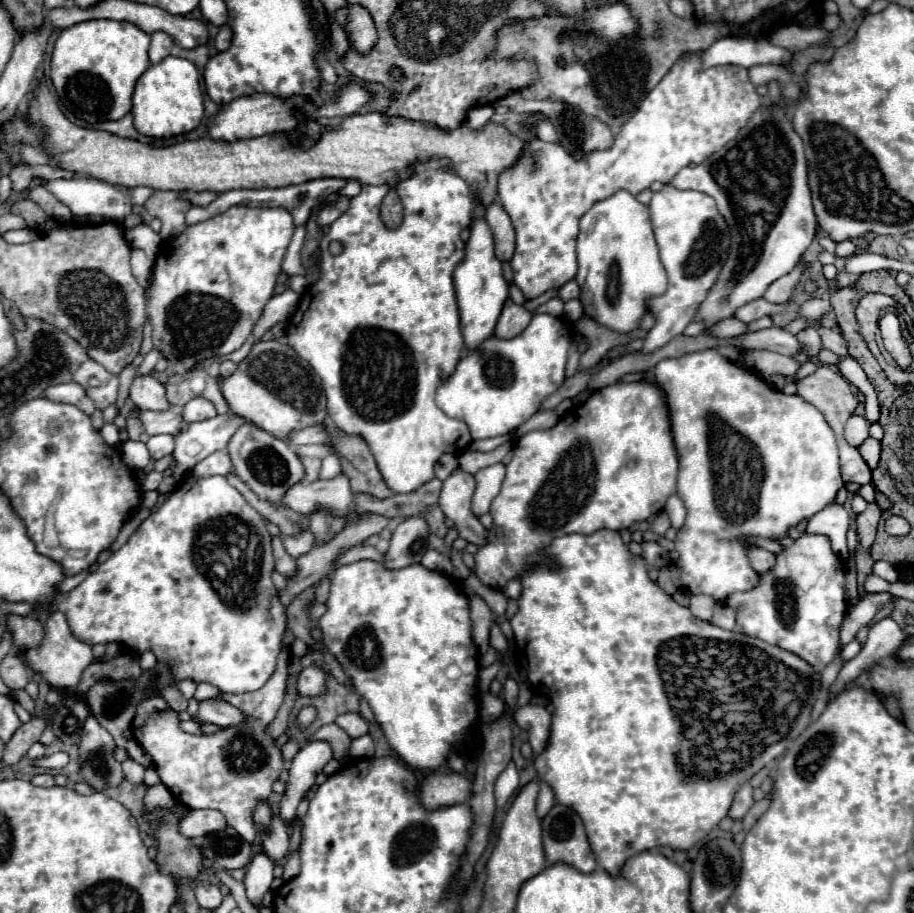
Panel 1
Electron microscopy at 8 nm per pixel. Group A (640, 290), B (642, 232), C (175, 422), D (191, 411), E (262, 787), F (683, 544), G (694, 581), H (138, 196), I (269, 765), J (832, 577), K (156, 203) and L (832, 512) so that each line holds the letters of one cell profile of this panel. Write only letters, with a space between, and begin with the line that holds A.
A B
C
D
E I
F G
H
J
K
L

